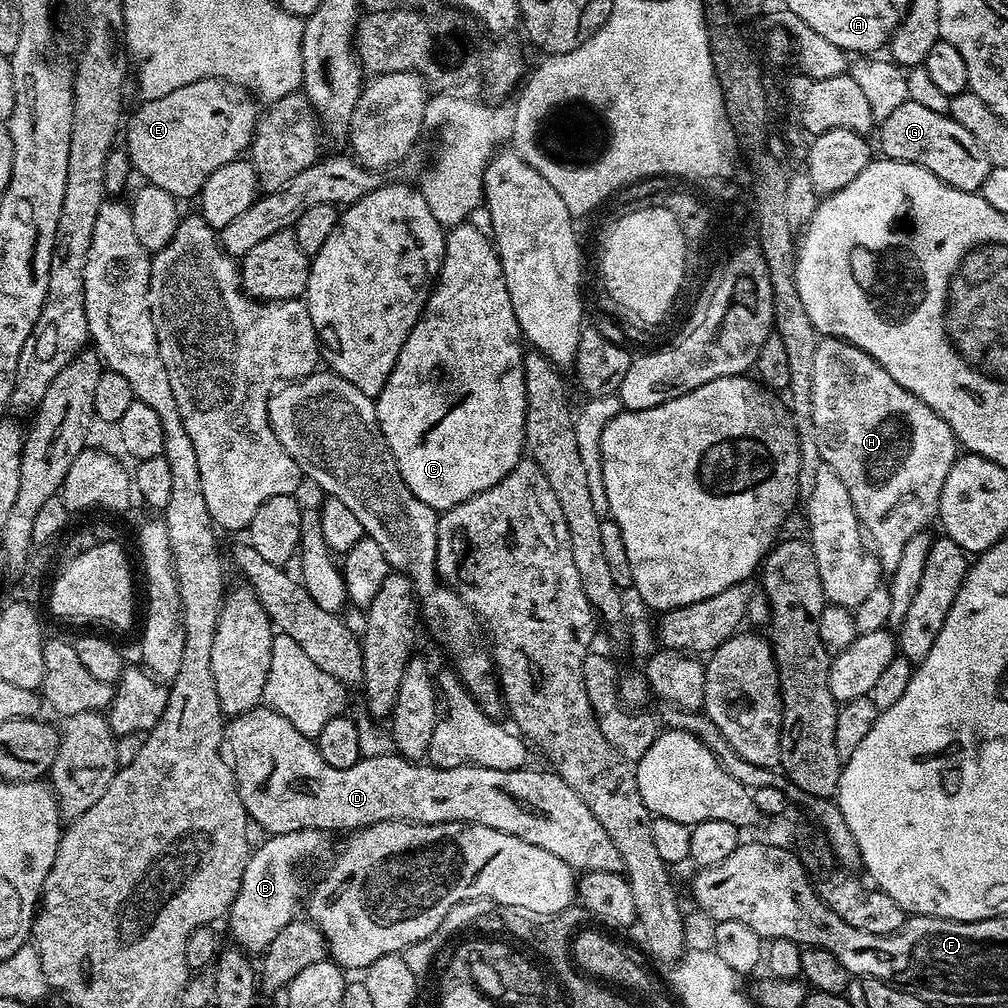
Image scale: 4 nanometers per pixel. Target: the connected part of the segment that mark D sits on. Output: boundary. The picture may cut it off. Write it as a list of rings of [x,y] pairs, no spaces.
[[[267,706],[231,717],[227,721],[226,752],[248,819],[255,827],[257,824],[265,828],[268,836],[311,828],[321,829],[328,834],[332,831],[351,834],[371,824],[391,820],[409,820],[415,824],[481,824],[490,830],[522,838],[530,842],[530,846],[542,846],[542,850],[550,850],[550,854],[562,858],[562,862],[580,874],[624,871],[622,854],[618,854],[618,846],[614,846],[610,834],[602,830],[602,822],[590,814],[590,806],[586,806],[586,802],[582,802],[582,798],[574,794],[570,786],[566,786],[555,770],[539,772],[533,766],[518,770],[494,770],[472,764],[442,770],[433,768],[427,762],[407,760],[399,754],[366,756],[349,768],[335,768],[326,762],[326,758],[322,758],[309,737],[298,734],[298,730],[294,730],[294,726],[290,726],[282,714]]]

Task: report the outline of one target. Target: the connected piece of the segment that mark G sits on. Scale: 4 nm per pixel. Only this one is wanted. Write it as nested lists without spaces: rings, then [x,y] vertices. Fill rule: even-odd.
[[[907,100],[890,118],[879,121],[880,148],[885,157],[907,164],[917,164],[930,174],[934,174],[942,182],[954,186],[958,190],[979,192],[982,182],[986,182],[986,174],[990,174],[992,164],[982,154],[978,142],[958,122],[954,122],[947,114],[934,114],[934,110],[926,110],[926,106],[918,106],[918,102]]]

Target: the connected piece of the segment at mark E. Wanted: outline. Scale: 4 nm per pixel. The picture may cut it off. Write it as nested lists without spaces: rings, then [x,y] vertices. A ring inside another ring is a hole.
[[[199,80],[190,82],[190,86],[173,90],[171,94],[166,94],[166,98],[144,100],[141,108],[133,116],[131,113],[127,117],[126,127],[122,132],[122,144],[128,150],[128,160],[135,175],[140,175],[140,180],[149,185],[168,191],[175,198],[196,198],[199,197],[206,178],[210,178],[210,174],[214,174],[218,166],[226,166],[226,162],[241,159],[249,151],[256,134],[257,105],[251,99],[239,100],[238,97],[231,96],[227,90],[229,91],[219,80]]]

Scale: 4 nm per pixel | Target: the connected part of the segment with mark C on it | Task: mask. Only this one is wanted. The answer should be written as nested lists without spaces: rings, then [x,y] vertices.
[[[467,222],[458,224],[445,235],[444,260],[440,275],[428,298],[428,304],[420,315],[420,320],[410,330],[406,342],[396,359],[396,368],[390,374],[386,386],[379,396],[375,397],[376,417],[380,423],[382,434],[398,462],[399,472],[406,482],[407,488],[426,505],[437,512],[450,509],[461,504],[479,492],[485,492],[502,478],[506,478],[514,470],[514,466],[525,455],[524,427],[526,426],[526,382],[524,381],[524,354],[526,348],[522,343],[518,318],[514,314],[514,306],[510,302],[510,290],[506,290],[506,278],[502,272],[500,256],[497,255],[493,241],[474,229]]]

